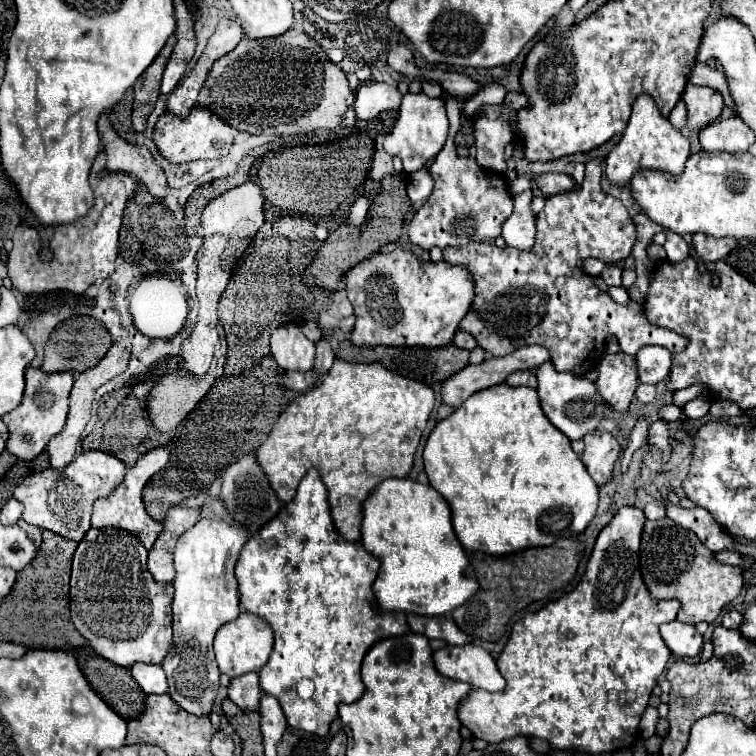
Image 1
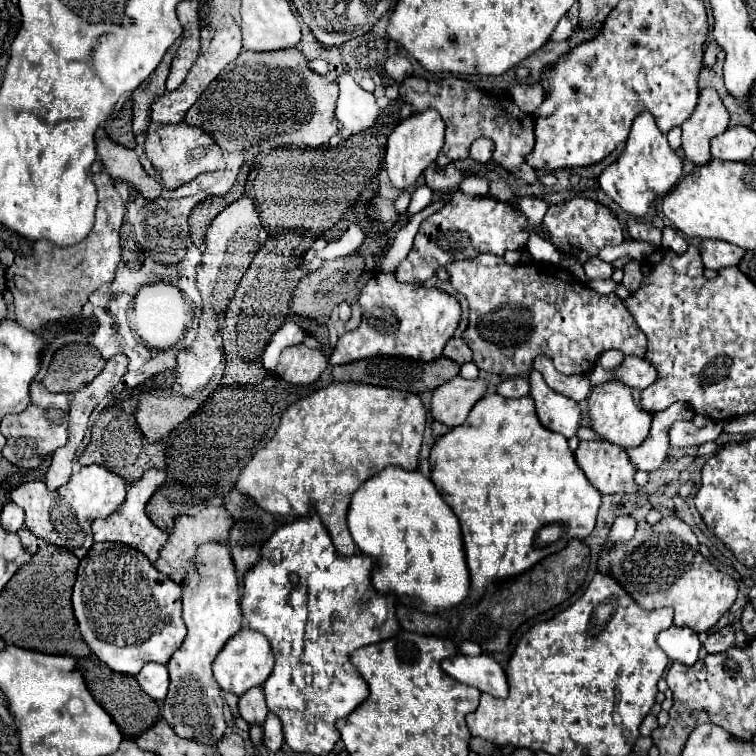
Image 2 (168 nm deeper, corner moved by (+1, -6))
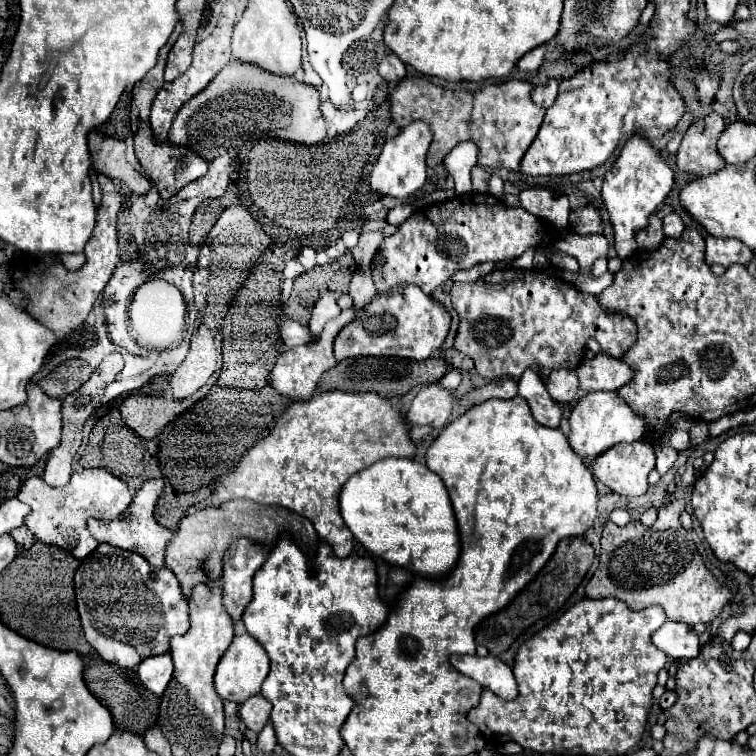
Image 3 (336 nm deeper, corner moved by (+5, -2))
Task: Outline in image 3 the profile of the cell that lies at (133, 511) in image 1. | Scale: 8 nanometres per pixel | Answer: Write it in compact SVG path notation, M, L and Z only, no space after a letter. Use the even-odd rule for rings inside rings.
M161 478L159 480L145 480L141 484L141 488L135 492L133 502L129 504L125 514L121 514L119 518L113 518L113 520L93 520L91 518L87 522L89 532L93 534L93 538L97 542L113 544L113 546L123 548L123 550L133 550L133 552L141 554L145 560L149 560L151 566L161 568L163 558L165 558L165 546L173 538L173 532L167 530L165 526L161 526L153 516L153 508L157 504L157 498L161 496L161 492L163 492L163 480Z

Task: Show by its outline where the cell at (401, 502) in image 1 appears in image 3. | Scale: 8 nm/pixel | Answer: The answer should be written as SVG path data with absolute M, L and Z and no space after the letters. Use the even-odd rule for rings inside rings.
M387 458L371 464L369 468L357 472L351 476L339 494L339 506L341 516L347 524L347 528L353 532L355 540L373 556L383 558L395 568L409 570L415 576L439 580L447 576L461 552L461 540L459 530L455 522L455 514L451 508L449 494L445 490L445 484L439 476L433 476L431 470L425 464L419 464L415 460L403 460L403 458Z

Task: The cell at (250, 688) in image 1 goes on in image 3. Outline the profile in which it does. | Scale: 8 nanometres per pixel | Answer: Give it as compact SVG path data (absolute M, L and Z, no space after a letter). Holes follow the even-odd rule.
M255 694L255 696L249 696L241 706L239 706L239 714L241 714L241 720L245 722L245 726L259 734L265 726L265 722L269 720L269 712L271 712L271 702L267 702L261 694Z

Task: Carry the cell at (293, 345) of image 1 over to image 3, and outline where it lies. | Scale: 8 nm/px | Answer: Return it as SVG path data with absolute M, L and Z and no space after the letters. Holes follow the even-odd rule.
M353 308L341 312L337 318L333 318L333 320L325 326L325 330L323 330L323 334L321 334L321 338L319 338L317 342L307 344L307 346L295 346L295 348L283 352L283 354L277 358L277 364L275 364L275 368L273 368L273 380L279 384L279 392L281 392L283 396L289 396L289 398L293 398L293 400L309 400L309 398L313 396L321 374L327 372L329 368L333 368L333 366L337 364L337 360L335 360L335 356L333 356L333 340L335 340L335 336L337 336L337 332L339 332L349 320L353 320L353 318L355 318L355 310L353 310Z

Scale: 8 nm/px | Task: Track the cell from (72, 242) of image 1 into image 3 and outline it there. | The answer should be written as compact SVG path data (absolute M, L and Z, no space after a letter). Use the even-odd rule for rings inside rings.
M99 174L99 184L103 188L103 198L101 198L101 206L99 206L99 212L97 212L95 232L85 246L85 256L87 256L85 264L79 270L71 272L71 270L63 268L57 254L43 254L43 256L33 256L33 258L29 256L19 266L21 268L25 268L25 266L33 268L35 272L33 274L25 272L19 280L13 282L15 290L25 292L25 310L29 314L33 314L33 318L37 322L41 322L43 326L53 330L59 338L67 336L71 330L75 330L79 324L85 322L87 314L91 312L93 302L103 292L103 288L109 282L115 266L119 264L117 214L121 210L123 198L117 192L111 178L105 178L103 174Z

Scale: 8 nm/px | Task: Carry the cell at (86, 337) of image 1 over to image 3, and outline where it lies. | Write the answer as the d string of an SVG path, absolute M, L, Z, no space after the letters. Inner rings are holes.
M65 360L49 376L39 380L39 386L45 390L45 394L63 400L67 394L75 392L91 374L93 368L83 360Z

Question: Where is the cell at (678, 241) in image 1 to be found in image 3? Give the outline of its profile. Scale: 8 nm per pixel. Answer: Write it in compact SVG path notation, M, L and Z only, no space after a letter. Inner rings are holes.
M669 212L663 218L663 232L665 232L665 236L669 236L669 238L681 238L683 230L685 230L685 226L683 226L681 218L675 212Z

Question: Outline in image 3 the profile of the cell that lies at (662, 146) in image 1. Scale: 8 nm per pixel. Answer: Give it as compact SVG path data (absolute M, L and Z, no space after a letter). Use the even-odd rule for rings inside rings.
M635 134L623 146L619 158L613 162L611 170L603 178L601 198L611 216L611 224L615 230L615 250L619 258L627 258L635 252L637 244L633 234L647 226L649 214L663 202L663 198L673 188L673 170L663 158L661 150L651 146L643 134Z

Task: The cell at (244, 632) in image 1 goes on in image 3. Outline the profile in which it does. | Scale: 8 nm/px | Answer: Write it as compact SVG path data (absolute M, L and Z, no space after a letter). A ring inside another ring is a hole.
M247 632L237 634L217 664L217 670L215 670L217 694L223 700L231 700L235 704L241 704L245 698L259 694L259 688L261 688L263 680L267 678L267 672L269 672L269 656L263 650L263 646L253 636L249 636Z

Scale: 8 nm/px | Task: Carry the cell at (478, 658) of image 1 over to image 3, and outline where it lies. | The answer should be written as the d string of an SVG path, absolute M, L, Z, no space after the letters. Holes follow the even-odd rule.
M451 656L449 662L457 672L477 680L483 688L489 688L499 698L513 700L517 696L517 684L515 684L513 672L499 658L495 658L495 656L485 656L485 658L481 658L481 656Z

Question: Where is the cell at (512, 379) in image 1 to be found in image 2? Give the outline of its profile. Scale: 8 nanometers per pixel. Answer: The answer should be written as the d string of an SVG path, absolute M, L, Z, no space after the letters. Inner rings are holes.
M507 378L497 386L497 394L505 398L521 398L529 394L527 378Z

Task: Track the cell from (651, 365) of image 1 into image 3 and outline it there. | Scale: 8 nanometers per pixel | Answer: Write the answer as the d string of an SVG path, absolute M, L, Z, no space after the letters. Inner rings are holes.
M597 354L577 368L577 376L585 392L619 390L633 378L633 370L623 360L611 358L609 354Z

